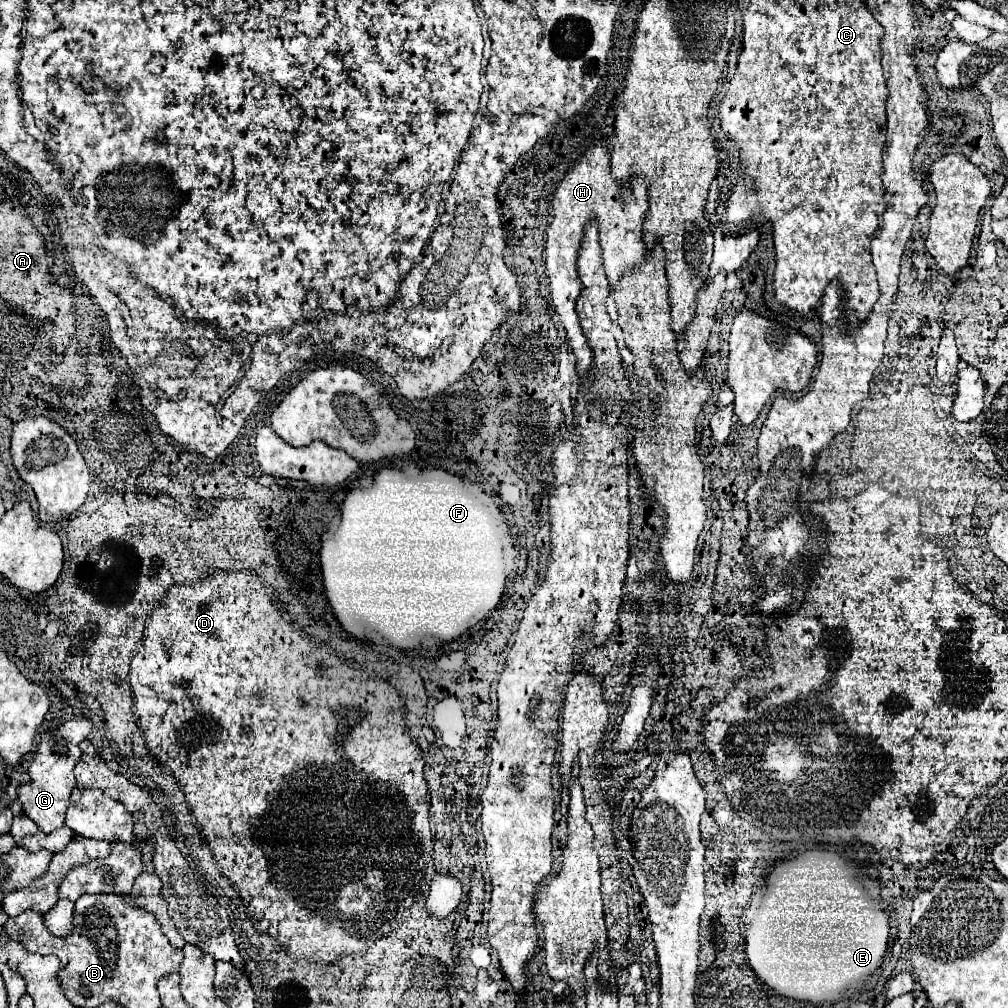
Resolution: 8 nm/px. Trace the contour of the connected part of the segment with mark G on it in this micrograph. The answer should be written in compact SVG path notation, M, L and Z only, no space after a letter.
M75 716L65 724L57 726L53 732L43 732L39 746L29 764L28 774L31 780L17 788L19 802L23 804L23 812L47 834L65 824L69 796L76 786L74 768L81 758L79 744L91 734L91 728L93 728L93 722L89 718Z

